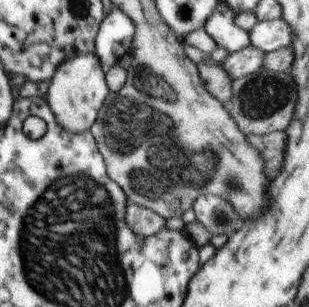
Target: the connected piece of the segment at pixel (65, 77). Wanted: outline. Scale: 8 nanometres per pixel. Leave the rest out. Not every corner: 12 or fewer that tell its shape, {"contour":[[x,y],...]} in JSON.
{"contour":[[94,52],[57,66],[47,103],[67,131],[90,130],[109,98]]}

